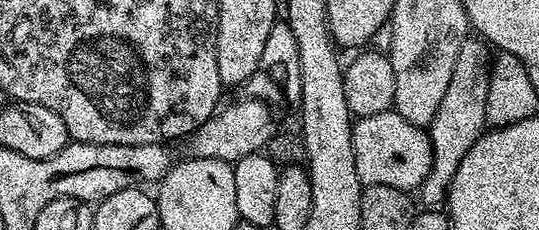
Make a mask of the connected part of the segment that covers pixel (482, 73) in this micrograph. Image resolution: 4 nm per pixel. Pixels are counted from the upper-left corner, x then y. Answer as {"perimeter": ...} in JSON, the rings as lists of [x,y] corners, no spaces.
{"perimeter":[[[470,38],[463,42],[459,50],[459,58],[455,62],[455,70],[451,74],[451,86],[447,86],[447,94],[443,94],[443,102],[439,102],[439,110],[431,125],[433,142],[433,161],[431,170],[427,170],[427,178],[423,178],[419,195],[426,209],[437,210],[449,199],[451,178],[455,178],[455,170],[459,170],[459,162],[471,146],[487,128],[487,90],[489,89],[489,73],[491,71],[491,48],[480,38]]]}

